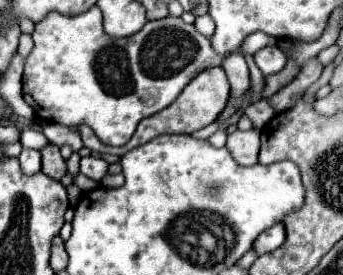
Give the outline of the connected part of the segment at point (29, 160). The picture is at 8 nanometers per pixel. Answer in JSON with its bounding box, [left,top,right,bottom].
[18,148,40,174]

